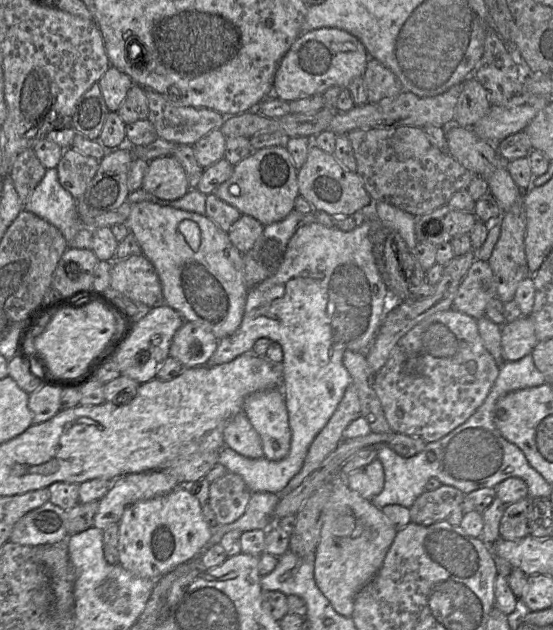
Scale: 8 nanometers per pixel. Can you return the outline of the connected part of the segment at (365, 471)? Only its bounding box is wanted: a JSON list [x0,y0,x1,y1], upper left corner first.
[344,458,384,501]

